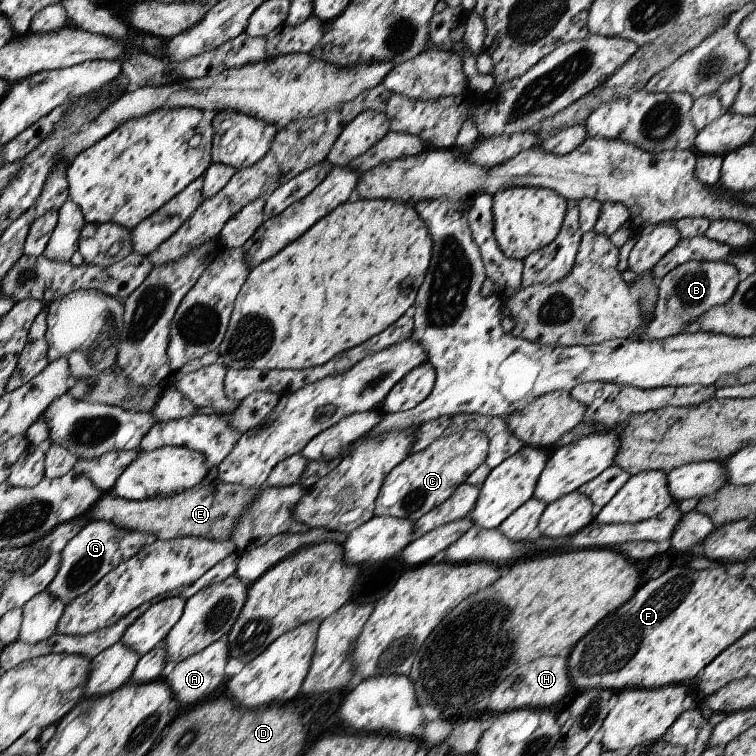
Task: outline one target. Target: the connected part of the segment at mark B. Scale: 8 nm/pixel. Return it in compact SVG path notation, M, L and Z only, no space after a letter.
M727 260L688 261L677 266L657 282L659 299L655 306L656 312L647 330L638 338L651 341L699 330L696 325L697 319L713 306L727 303L736 292L740 281L738 269Z

